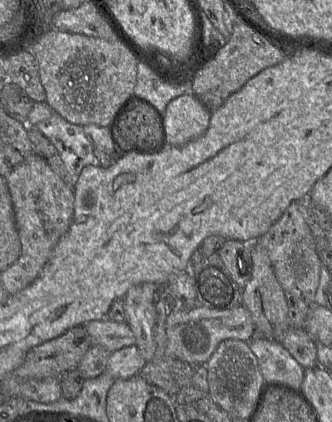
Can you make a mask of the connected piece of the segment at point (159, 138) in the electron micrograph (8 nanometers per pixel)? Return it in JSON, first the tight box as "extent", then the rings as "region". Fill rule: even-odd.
{"extent":[111,97,166,152],"region":[[[129,97],[120,116],[111,126],[116,149],[123,152],[157,152],[166,144],[163,119],[147,101]]]}

